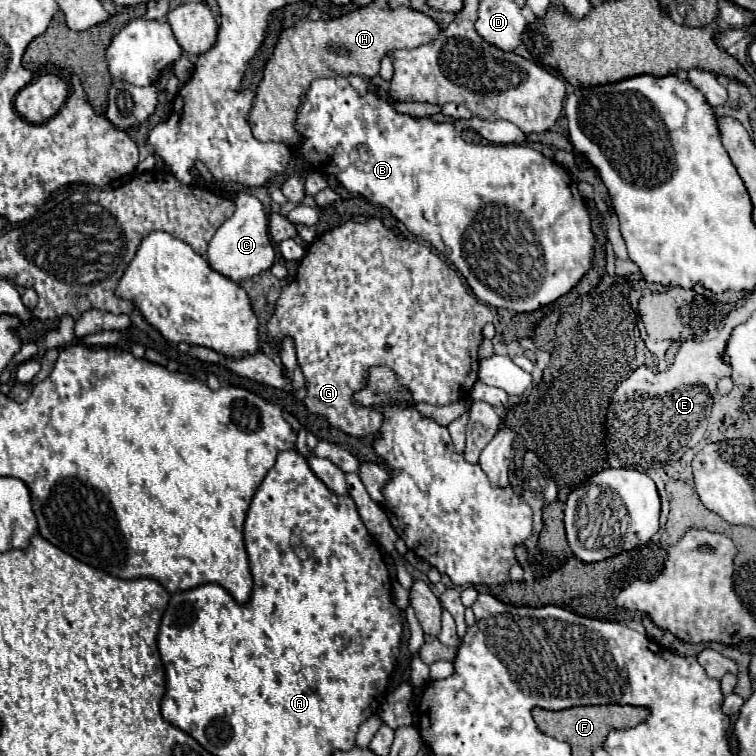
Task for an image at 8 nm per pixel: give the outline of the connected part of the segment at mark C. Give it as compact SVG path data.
M226 193L236 205L236 211L232 217L228 217L222 227L216 231L212 237L208 251L206 251L206 261L210 267L228 277L234 283L240 283L244 279L250 279L262 271L268 271L274 263L274 245L268 235L268 221L262 209L262 203L250 195L250 193Z

